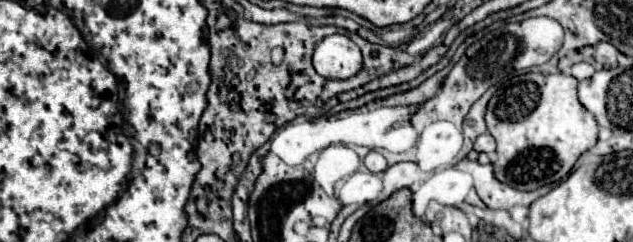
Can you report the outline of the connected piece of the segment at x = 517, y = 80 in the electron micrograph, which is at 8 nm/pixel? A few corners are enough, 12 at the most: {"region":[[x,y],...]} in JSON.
{"region":[[525,73],[485,113],[493,169],[559,183],[597,143],[573,75]]}

